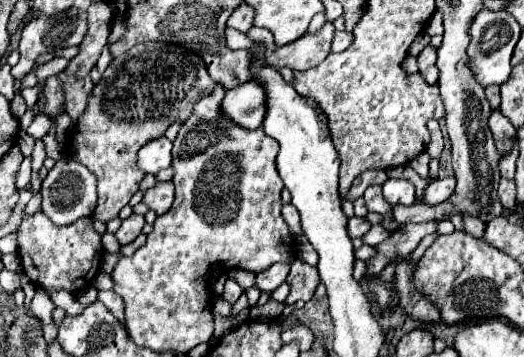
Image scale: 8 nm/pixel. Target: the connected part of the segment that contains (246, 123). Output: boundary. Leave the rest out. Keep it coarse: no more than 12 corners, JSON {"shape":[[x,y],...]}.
{"shape":[[257,82],[225,92],[221,112],[255,130],[265,116],[265,92]]}

